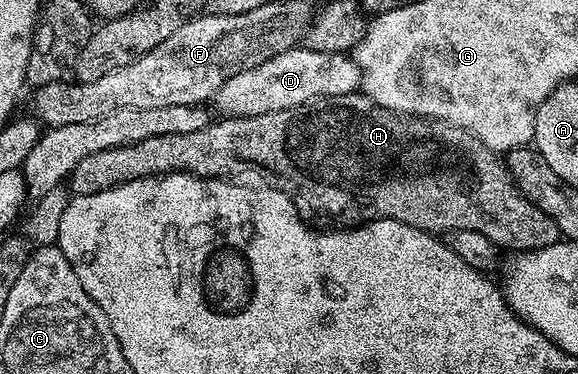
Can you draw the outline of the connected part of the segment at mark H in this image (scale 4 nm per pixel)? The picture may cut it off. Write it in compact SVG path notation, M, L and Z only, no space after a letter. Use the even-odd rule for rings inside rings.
M363 92L330 96L329 98L315 98L306 104L298 104L294 108L286 108L278 112L266 112L262 116L246 116L245 118L224 116L219 120L221 122L209 121L208 126L198 132L182 132L170 136L150 136L150 140L138 140L138 144L115 146L114 148L106 148L102 152L93 152L90 156L82 156L82 160L78 160L78 164L74 164L72 173L66 179L67 189L73 195L90 196L94 192L102 192L112 186L126 184L130 180L158 178L162 174L171 174L173 172L193 174L195 178L227 179L229 176L235 175L232 173L235 172L236 165L239 162L245 162L261 178L259 181L267 189L281 190L294 204L294 208L300 213L300 217L308 224L316 224L312 222L318 221L319 218L333 218L336 221L333 223L344 228L351 228L363 222L373 222L376 218L385 218L386 220L398 220L402 224L410 224L410 228L427 230L429 234L437 236L447 235L449 230L482 232L482 236L486 236L486 240L492 243L493 246L497 248L505 246L508 252L537 250L561 241L558 224L554 224L554 220L550 216L546 216L546 212L542 212L542 208L538 208L529 198L525 198L521 194L515 182L512 181L512 175L508 173L507 165L502 161L501 155L477 140L472 135L471 130L464 130L460 126L450 126L427 118L414 118L403 114L395 114L393 110L382 108L377 102L370 100L367 94Z

